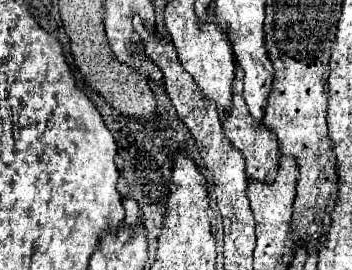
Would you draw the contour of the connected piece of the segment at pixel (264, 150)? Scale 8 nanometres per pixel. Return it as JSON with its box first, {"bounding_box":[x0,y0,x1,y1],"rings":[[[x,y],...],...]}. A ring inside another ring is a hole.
{"bounding_box":[222,68,280,182],"rings":[[[236,68],[234,70],[234,86],[232,86],[232,106],[230,106],[230,112],[222,114],[222,128],[224,128],[226,138],[232,142],[232,146],[244,154],[246,174],[260,182],[270,182],[278,170],[280,150],[276,144],[276,136],[272,136],[272,132],[268,132],[268,128],[264,128],[262,122],[256,124],[256,120],[252,120],[248,106],[244,104],[244,98],[242,98],[242,76],[244,76],[244,72],[240,72],[240,68]]]}

